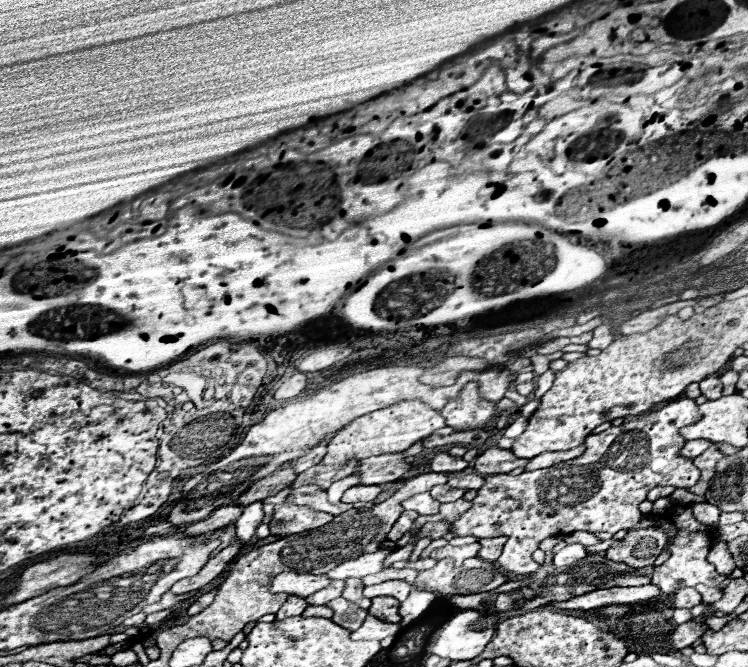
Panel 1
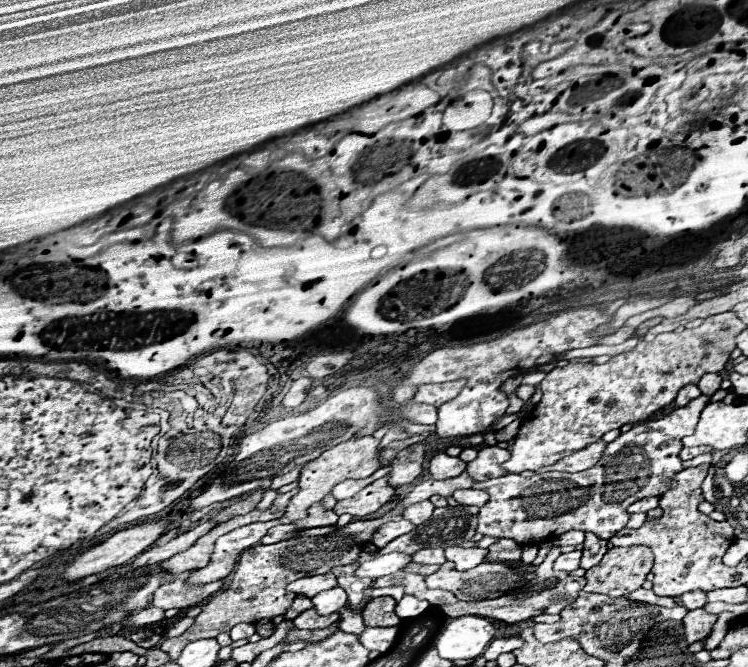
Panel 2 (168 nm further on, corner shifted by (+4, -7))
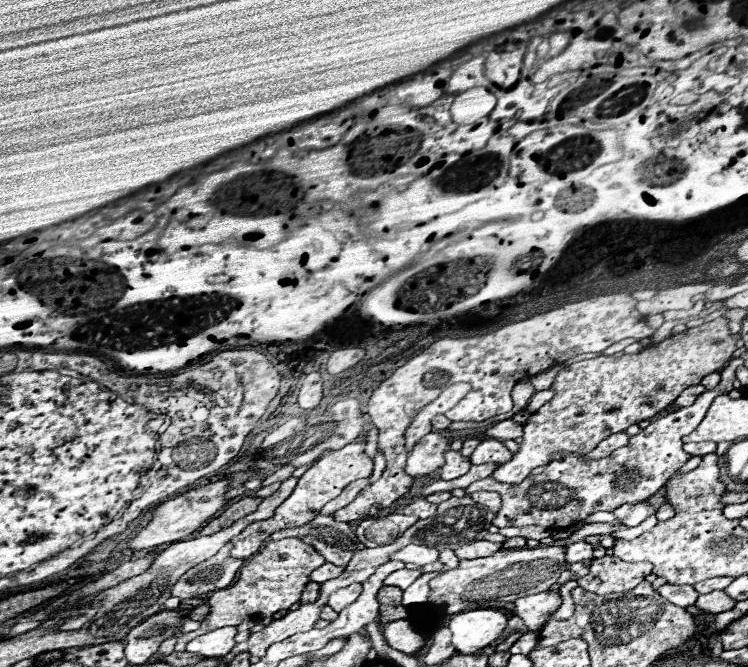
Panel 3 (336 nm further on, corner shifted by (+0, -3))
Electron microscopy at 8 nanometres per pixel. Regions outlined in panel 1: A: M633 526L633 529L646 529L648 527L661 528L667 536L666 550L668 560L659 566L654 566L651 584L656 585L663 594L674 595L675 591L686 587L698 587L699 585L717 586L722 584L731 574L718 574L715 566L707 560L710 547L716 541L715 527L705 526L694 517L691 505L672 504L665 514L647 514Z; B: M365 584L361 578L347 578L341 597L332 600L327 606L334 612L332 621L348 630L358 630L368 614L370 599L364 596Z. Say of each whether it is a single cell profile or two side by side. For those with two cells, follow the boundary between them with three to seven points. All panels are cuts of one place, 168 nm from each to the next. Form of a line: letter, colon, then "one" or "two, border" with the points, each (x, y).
A: one
B: two, border (341, 597), (343, 596), (354, 602), (366, 611)

